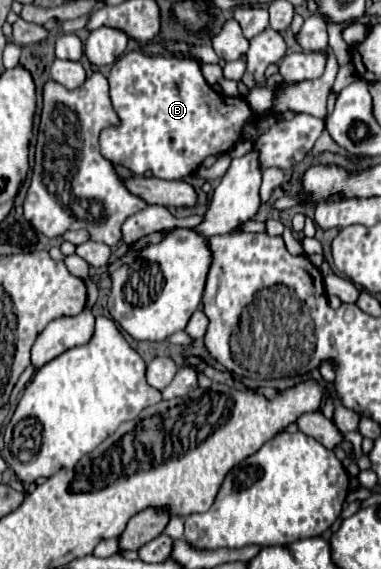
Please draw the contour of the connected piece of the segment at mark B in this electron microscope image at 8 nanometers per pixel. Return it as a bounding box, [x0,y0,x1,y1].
[100,51,254,181]

